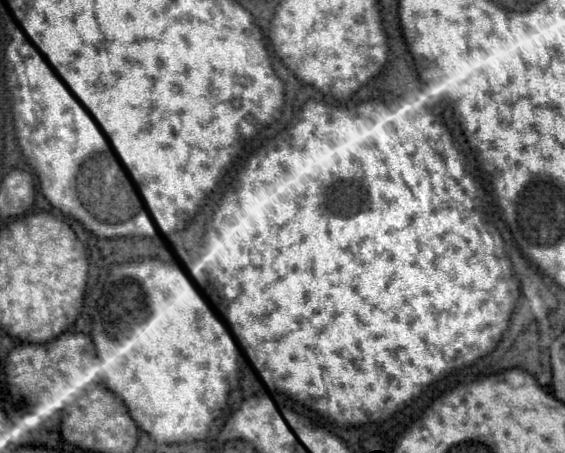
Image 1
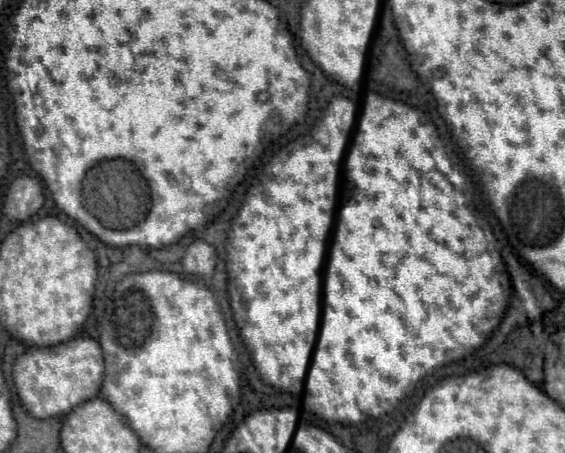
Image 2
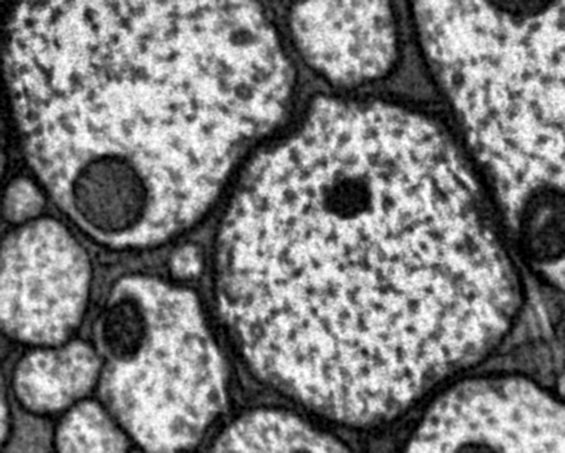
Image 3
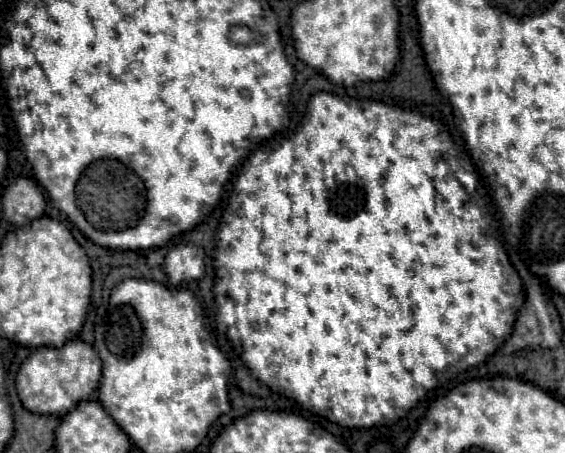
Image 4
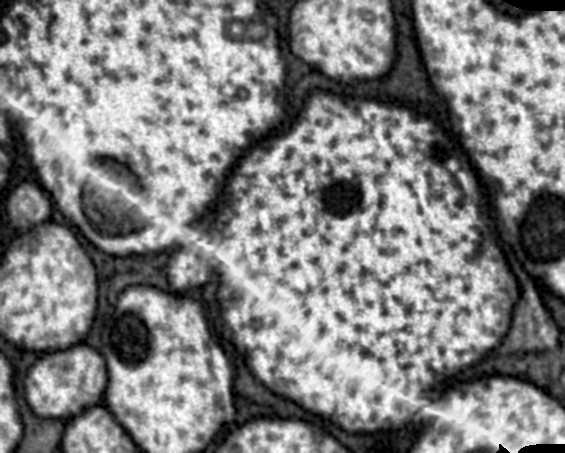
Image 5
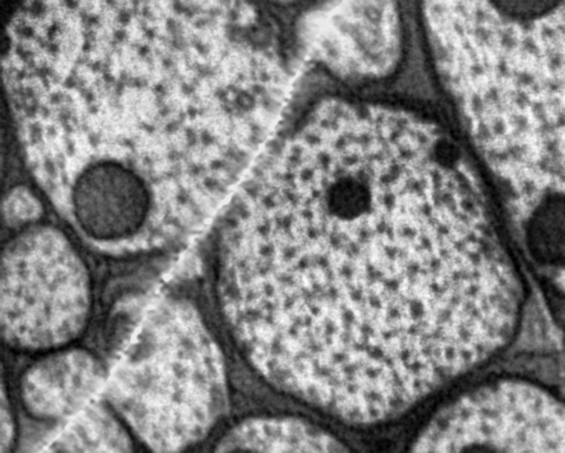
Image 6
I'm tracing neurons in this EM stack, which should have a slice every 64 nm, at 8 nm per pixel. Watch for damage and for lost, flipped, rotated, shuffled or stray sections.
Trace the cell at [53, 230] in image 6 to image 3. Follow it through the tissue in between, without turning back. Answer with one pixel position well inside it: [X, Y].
[37, 288]

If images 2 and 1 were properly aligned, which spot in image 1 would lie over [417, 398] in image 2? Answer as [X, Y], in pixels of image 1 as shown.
[427, 402]

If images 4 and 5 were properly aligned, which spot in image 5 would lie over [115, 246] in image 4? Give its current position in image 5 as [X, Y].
[120, 249]

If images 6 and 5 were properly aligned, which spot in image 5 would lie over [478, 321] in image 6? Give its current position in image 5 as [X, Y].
[471, 321]

